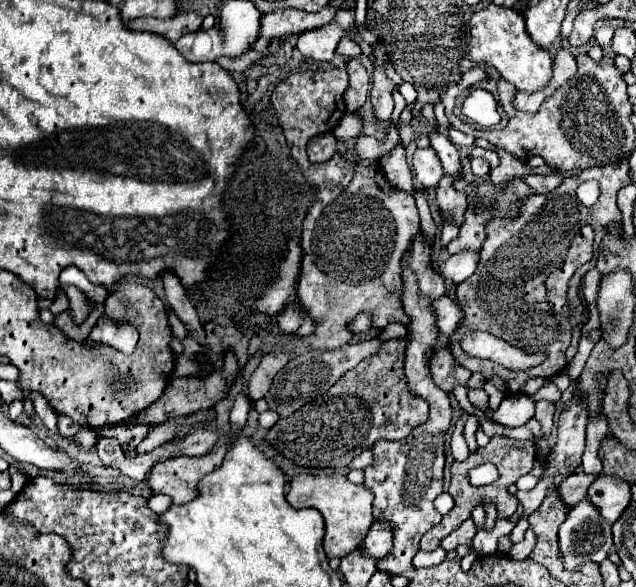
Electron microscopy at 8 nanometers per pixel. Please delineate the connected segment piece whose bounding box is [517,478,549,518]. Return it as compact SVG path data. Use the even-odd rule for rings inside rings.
M543 478L539 480L539 484L531 490L531 492L517 492L517 498L519 498L519 502L523 504L523 508L525 508L525 512L523 512L523 518L527 518L527 516L531 516L539 506L541 506L541 502L543 502L543 498L545 498L545 486L549 486L549 482L545 482Z

